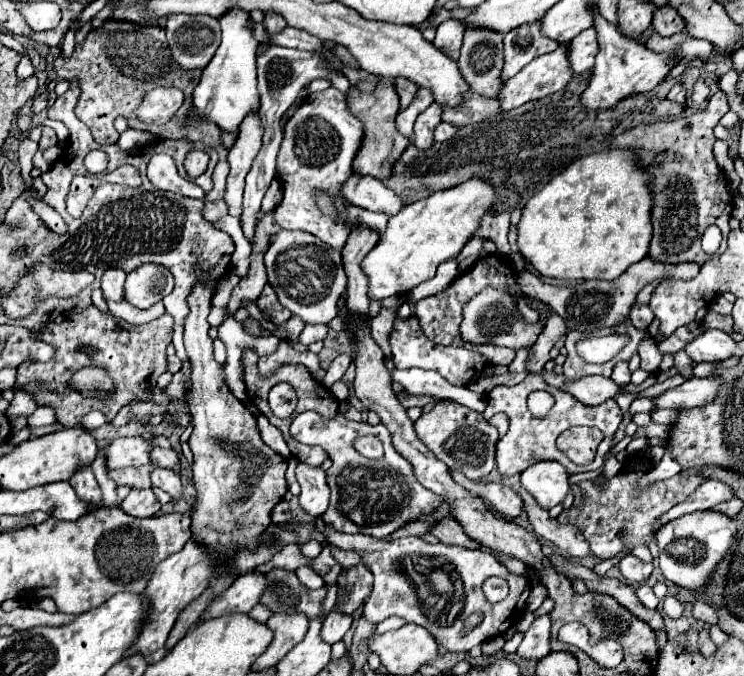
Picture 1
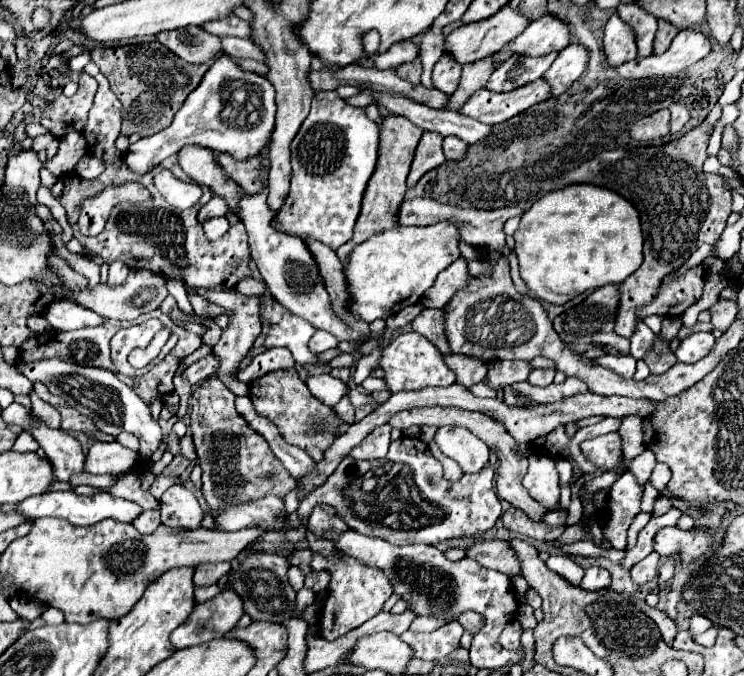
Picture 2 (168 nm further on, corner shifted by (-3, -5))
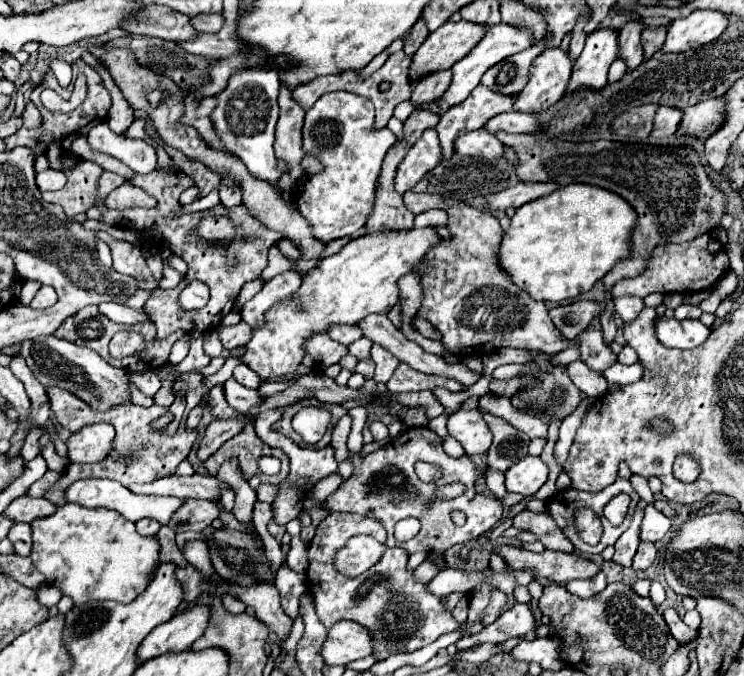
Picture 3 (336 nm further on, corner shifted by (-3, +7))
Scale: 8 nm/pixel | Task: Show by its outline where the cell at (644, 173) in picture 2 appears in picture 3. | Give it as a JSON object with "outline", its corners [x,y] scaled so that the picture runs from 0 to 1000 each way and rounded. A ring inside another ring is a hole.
{"outline":[[[667,195],[667,201],[691,225],[696,228],[696,251],[694,260],[699,269],[750,269],[755,275],[761,272],[796,272],[812,281],[820,281],[831,290],[836,290],[855,314],[858,325],[849,337],[849,358],[847,358],[847,379],[841,385],[828,388],[823,402],[812,408],[812,426],[815,426],[815,441],[817,453],[815,462],[809,464],[809,494],[812,494],[812,509],[823,509],[828,497],[828,479],[823,473],[825,450],[823,450],[823,435],[817,426],[828,420],[828,414],[836,411],[849,411],[866,402],[868,379],[876,373],[876,367],[895,361],[895,358],[925,358],[941,349],[941,343],[954,343],[962,331],[968,331],[968,322],[973,317],[973,287],[957,272],[957,266],[949,260],[946,246],[938,237],[938,228],[930,219],[901,219],[901,216],[868,216],[868,213],[839,213],[839,210],[817,210],[817,207],[804,207],[804,210],[790,210],[790,213],[758,213],[755,207],[734,207],[734,204],[718,204],[712,198],[699,198],[699,201],[685,201],[680,195]]]}

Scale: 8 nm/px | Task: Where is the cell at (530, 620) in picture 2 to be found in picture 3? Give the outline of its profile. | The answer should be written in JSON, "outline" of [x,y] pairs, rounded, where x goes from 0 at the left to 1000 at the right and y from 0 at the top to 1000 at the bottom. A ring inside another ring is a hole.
{"outline":[[[694,893],[691,899],[677,905],[664,923],[648,929],[642,938],[621,941],[613,950],[613,959],[624,962],[624,959],[634,959],[634,956],[651,953],[651,950],[672,953],[672,950],[680,950],[685,944],[702,944],[710,932],[718,932],[718,929],[720,929],[720,917],[715,911],[712,896],[710,893]]]}

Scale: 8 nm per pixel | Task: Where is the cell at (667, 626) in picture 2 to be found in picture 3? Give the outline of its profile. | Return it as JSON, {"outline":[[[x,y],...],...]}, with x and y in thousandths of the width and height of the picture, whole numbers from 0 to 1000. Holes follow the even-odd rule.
{"outline":[[[895,899],[895,902],[892,902],[892,917],[895,917],[903,941],[906,941],[914,953],[925,953],[925,950],[930,950],[930,947],[938,941],[938,932],[925,929],[925,926],[914,917],[911,905],[903,902],[903,899]]]}

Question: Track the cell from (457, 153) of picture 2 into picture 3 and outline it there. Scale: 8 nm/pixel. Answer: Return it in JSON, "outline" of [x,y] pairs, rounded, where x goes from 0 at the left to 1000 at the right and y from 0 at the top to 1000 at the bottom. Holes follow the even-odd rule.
{"outline":[[[653,189],[640,195],[629,195],[613,207],[613,228],[621,231],[642,231],[653,237],[669,237],[677,231],[677,213],[659,198]]]}

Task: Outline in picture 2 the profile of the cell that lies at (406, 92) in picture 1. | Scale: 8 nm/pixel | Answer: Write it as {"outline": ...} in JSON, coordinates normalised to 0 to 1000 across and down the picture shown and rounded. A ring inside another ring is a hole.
{"outline":[[[559,89],[559,95],[543,95],[543,101],[532,101],[532,112],[540,118],[548,118],[556,127],[565,124],[565,109],[567,109],[565,89]]]}

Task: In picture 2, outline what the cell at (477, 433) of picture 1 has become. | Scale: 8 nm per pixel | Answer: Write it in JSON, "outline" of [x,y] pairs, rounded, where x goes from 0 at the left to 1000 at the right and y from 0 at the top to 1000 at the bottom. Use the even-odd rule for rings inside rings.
{"outline":[[[594,630],[583,651],[602,678],[618,686],[624,698],[645,698],[656,686],[656,657],[626,633]]]}

